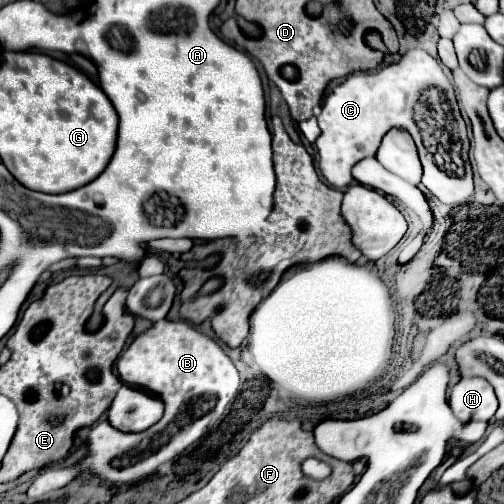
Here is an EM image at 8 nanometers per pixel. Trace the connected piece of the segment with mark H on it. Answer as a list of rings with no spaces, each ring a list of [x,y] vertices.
[[[462,377],[452,387],[450,407],[460,421],[490,421],[498,409],[498,399],[486,379]]]

